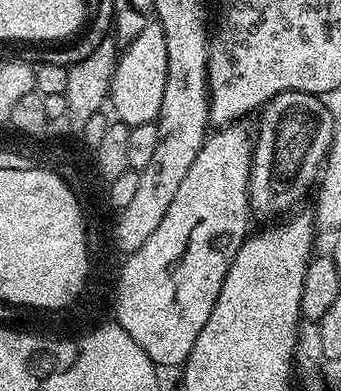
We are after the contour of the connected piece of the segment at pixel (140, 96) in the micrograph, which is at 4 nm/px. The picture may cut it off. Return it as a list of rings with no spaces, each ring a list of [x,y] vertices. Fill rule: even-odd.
[[[154,20],[139,32],[137,39],[126,42],[118,54],[109,94],[110,108],[115,108],[114,116],[129,127],[155,121],[161,111],[161,98],[165,96],[168,71],[169,51],[165,51],[165,31],[158,20]]]

